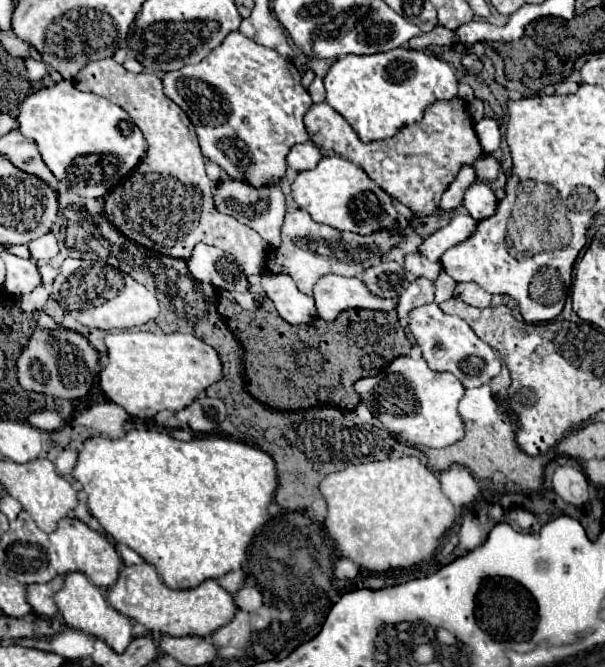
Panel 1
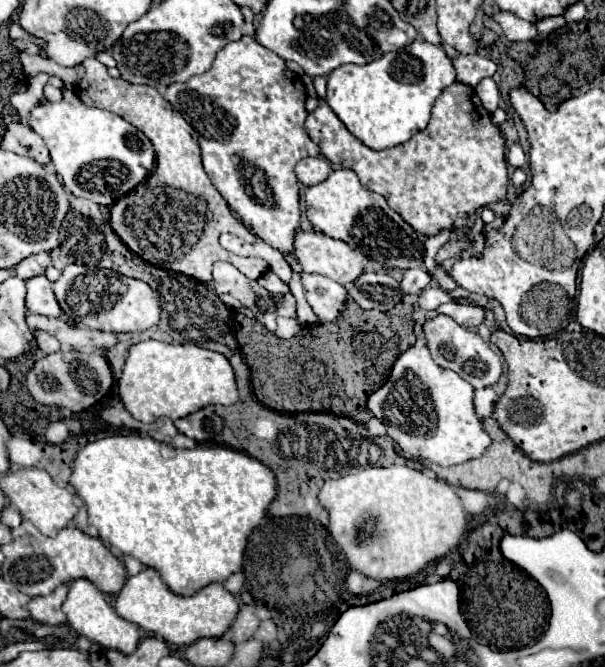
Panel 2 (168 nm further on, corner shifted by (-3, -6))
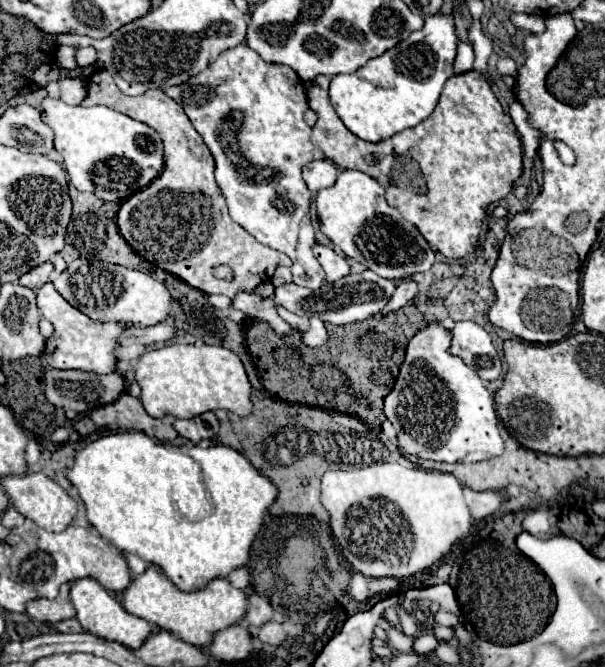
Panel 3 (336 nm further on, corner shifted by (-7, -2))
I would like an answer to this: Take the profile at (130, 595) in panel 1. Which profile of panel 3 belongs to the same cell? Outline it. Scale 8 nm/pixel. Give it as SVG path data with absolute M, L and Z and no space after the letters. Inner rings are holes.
M148 566L146 572L136 576L124 590L122 606L130 614L172 632L174 636L182 638L188 644L208 646L216 632L236 624L244 616L248 598L242 590L234 588L226 578L214 578L206 588L196 592L182 592L168 580L160 566Z

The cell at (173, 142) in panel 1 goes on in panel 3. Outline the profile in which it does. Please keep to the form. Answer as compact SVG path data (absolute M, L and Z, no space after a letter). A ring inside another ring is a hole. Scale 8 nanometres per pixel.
M98 70L88 80L88 96L82 104L108 106L152 126L162 136L164 172L150 186L124 200L118 210L120 234L144 260L178 276L204 294L224 294L228 298L240 292L252 292L258 284L272 278L276 266L292 264L288 256L260 244L228 216L226 200L214 180L214 158L178 102L162 90L148 90L130 98L116 88L106 70ZM216 264L230 266L234 280L216 280L212 276L212 266Z

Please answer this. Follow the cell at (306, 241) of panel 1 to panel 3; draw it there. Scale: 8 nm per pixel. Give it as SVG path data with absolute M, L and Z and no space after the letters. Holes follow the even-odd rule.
M316 244L314 246L314 256L316 260L320 262L320 266L324 268L324 278L326 282L338 282L342 280L344 276L350 274L350 266L348 266L348 260L342 258L340 254L336 254L332 248L328 246L322 246L322 244Z

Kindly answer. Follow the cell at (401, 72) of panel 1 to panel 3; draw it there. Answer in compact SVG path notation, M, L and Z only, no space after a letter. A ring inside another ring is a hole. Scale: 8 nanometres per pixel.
M454 14L426 16L424 28L412 32L412 36L402 40L396 48L390 48L382 56L370 60L366 66L362 66L354 74L340 74L330 80L330 102L336 114L340 116L340 120L352 134L368 142L386 140L406 128L420 124L432 114L432 110L438 104L444 82L454 74L452 62L456 58L456 46L458 46L458 36L454 26Z

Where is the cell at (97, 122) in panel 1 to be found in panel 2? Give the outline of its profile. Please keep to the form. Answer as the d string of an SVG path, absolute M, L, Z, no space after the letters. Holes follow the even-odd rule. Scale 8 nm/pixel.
M64 88L60 102L44 102L30 112L28 126L42 136L62 184L80 198L110 206L136 188L154 168L152 142L122 116L86 106L74 90Z

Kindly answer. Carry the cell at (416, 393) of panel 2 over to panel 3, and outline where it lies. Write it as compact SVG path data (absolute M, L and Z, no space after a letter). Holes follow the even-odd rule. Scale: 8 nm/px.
M428 322L414 334L406 348L406 360L400 366L398 380L392 392L384 398L384 414L398 432L398 446L404 454L412 454L436 462L482 462L504 452L504 442L498 434L498 414L494 396L484 388L482 380L460 358L448 352L452 334L438 322Z

